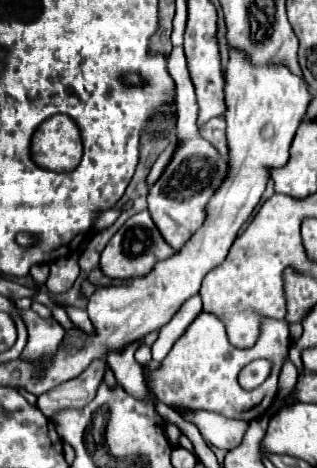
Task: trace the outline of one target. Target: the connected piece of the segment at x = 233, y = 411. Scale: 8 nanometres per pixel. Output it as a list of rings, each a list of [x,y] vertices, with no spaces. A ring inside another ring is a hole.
[[[202,310],[196,320],[186,328],[186,332],[174,342],[168,356],[160,362],[160,368],[152,370],[146,378],[146,384],[152,386],[152,392],[166,402],[168,406],[176,410],[210,410],[218,412],[226,418],[240,418],[240,420],[256,420],[260,418],[274,402],[278,392],[278,376],[282,370],[282,364],[288,356],[288,348],[292,344],[288,322],[284,320],[268,320],[264,324],[264,332],[260,334],[256,346],[248,350],[240,350],[228,342],[224,322],[212,314]],[[266,358],[274,362],[270,378],[254,388],[254,390],[242,390],[238,384],[238,372],[252,360]]]

